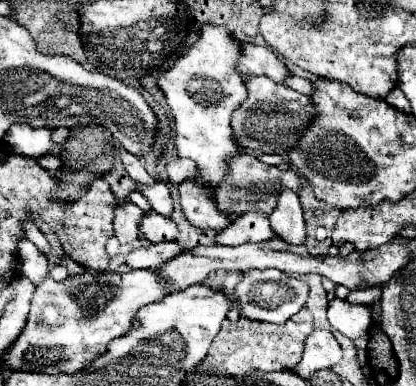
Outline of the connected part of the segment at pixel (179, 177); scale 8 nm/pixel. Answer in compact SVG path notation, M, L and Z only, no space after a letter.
M171 158L167 162L167 172L169 172L169 180L173 184L179 184L187 178L195 178L197 176L197 166L191 160L185 158Z

